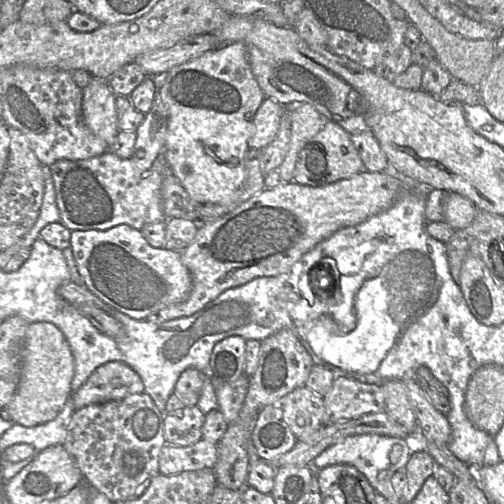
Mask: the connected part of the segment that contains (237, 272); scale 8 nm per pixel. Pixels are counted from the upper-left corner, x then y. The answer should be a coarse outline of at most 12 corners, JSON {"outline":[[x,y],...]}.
{"outline":[[386,172],[265,188],[180,251],[189,317],[389,209]]}

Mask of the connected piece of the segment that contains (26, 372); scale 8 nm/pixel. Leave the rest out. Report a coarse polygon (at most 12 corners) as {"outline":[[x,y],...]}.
{"outline":[[50,322],[28,326],[17,391],[4,408],[25,427],[56,418],[74,357]]}

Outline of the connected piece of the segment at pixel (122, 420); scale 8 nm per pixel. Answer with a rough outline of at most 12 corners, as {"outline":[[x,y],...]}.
{"outline":[[146,392],[76,410],[62,444],[112,503],[159,474]]}

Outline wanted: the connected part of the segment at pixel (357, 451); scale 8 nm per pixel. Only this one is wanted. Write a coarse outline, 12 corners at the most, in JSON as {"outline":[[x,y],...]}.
{"outline":[[379,434],[349,436],[320,453],[309,467],[349,464],[372,487],[383,482],[394,445]]}

